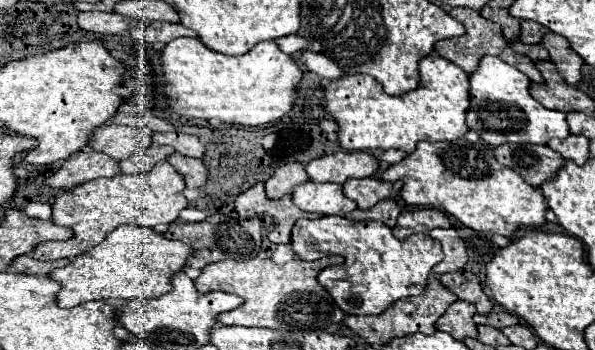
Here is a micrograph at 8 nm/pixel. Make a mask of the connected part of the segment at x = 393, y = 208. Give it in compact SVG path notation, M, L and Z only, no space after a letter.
M385 199L385 201L379 201L375 207L367 209L367 211L355 209L345 217L351 219L351 221L381 221L387 227L395 227L399 213L401 213L401 207L393 199Z

